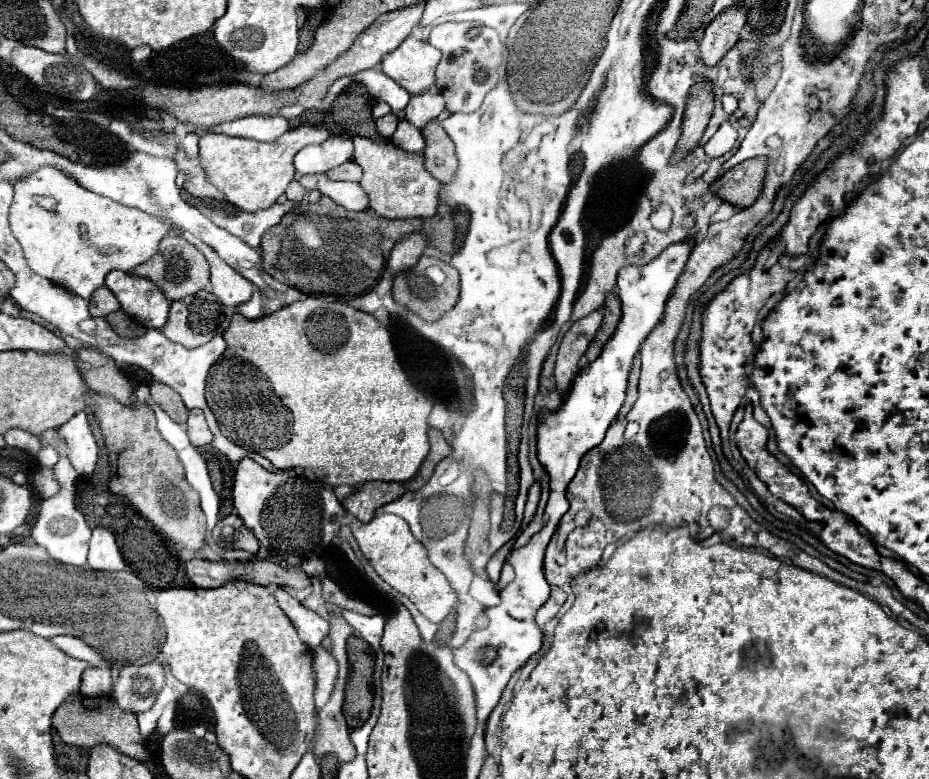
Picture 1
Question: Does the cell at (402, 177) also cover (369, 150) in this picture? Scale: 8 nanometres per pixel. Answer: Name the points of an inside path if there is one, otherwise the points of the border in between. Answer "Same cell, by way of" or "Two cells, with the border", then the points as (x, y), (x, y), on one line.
Same cell, by way of (384, 169)

